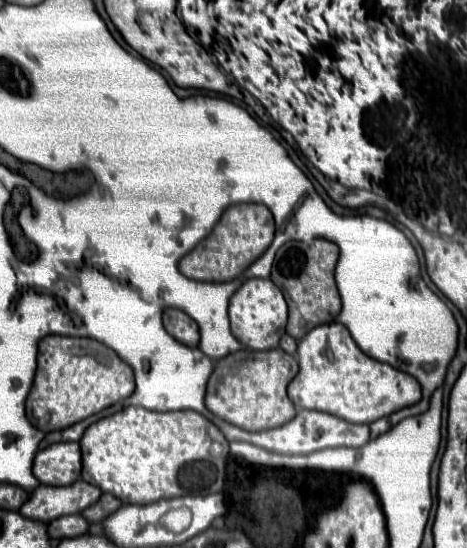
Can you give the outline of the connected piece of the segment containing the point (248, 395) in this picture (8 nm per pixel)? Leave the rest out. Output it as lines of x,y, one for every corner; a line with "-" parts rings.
281,348
259,354
249,352
229,354
215,362
215,372
211,374
207,386
207,398
205,398
207,408
215,416
249,432
283,426
297,414
291,398
287,396
287,386
299,372
297,366
299,366
297,358
289,356

